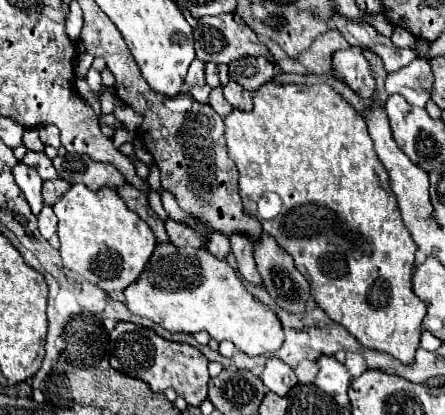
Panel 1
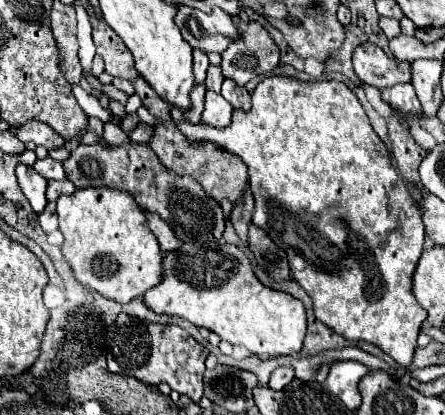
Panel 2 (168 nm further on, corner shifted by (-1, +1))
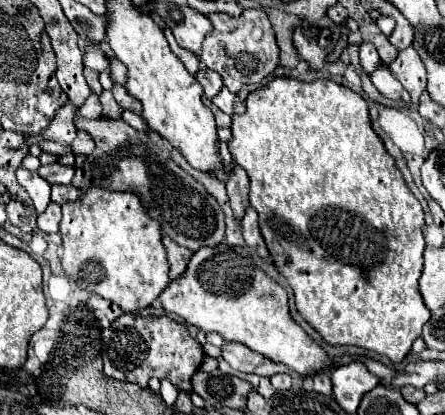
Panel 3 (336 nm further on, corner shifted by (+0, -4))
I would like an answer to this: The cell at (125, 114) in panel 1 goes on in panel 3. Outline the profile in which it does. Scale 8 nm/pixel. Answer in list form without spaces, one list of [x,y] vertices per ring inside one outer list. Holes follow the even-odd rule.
[[[273,78],[267,86],[253,90],[245,100],[245,114],[233,116],[233,138],[229,140],[229,152],[237,160],[237,164],[247,172],[251,180],[251,207],[259,214],[259,226],[261,234],[267,242],[267,248],[273,256],[273,262],[277,270],[285,276],[289,286],[295,292],[295,304],[299,314],[323,336],[323,340],[331,346],[349,344],[349,346],[361,346],[365,350],[373,350],[377,354],[387,356],[391,362],[403,362],[403,358],[411,352],[413,342],[421,336],[423,324],[429,320],[429,310],[421,300],[417,280],[423,270],[423,250],[425,240],[421,234],[423,226],[423,212],[419,200],[411,194],[407,188],[401,172],[395,166],[395,160],[387,154],[381,138],[375,134],[375,130],[369,124],[369,112],[367,102],[347,86],[341,86],[333,80],[315,80],[311,84],[295,80],[295,78]]]

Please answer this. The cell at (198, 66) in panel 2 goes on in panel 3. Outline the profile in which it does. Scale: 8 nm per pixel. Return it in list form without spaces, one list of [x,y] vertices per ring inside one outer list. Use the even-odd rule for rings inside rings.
[[[167,24],[164,28],[164,34],[167,40],[169,40],[169,44],[171,44],[171,50],[173,50],[173,52],[175,52],[175,54],[177,54],[181,60],[183,60],[183,64],[187,66],[187,70],[189,70],[189,72],[195,76],[195,74],[199,72],[199,56],[197,56],[197,54],[193,54],[193,52],[189,52],[189,50],[183,50],[183,48],[179,48]]]

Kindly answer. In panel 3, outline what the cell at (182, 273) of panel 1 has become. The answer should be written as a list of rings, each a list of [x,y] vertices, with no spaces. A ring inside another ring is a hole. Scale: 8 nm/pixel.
[[[227,244],[199,248],[191,256],[183,278],[171,280],[159,300],[165,312],[179,316],[187,324],[203,332],[217,332],[225,342],[241,342],[253,352],[293,368],[301,376],[331,364],[323,348],[291,318],[285,288],[255,266],[247,248],[231,248]]]

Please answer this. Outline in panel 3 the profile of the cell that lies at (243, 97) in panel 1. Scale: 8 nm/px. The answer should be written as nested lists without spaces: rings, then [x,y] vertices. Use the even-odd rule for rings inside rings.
[[[223,86],[221,92],[213,98],[213,104],[215,104],[219,110],[223,110],[225,114],[229,114],[229,116],[233,116],[233,114],[243,114],[243,112],[245,112],[245,104],[239,100],[239,96],[237,96],[237,94],[231,94],[225,86]]]

